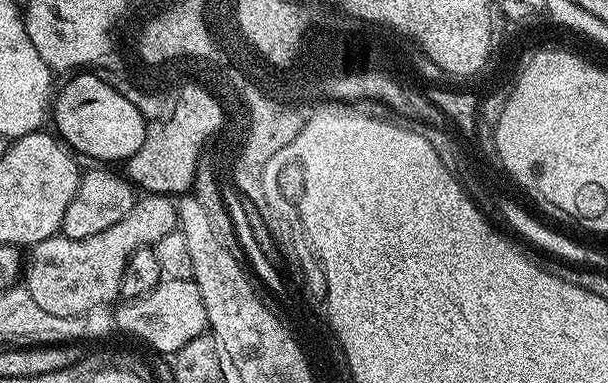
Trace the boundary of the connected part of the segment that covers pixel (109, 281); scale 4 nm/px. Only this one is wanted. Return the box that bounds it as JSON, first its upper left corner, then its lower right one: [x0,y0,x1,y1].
[23,194,178,315]

